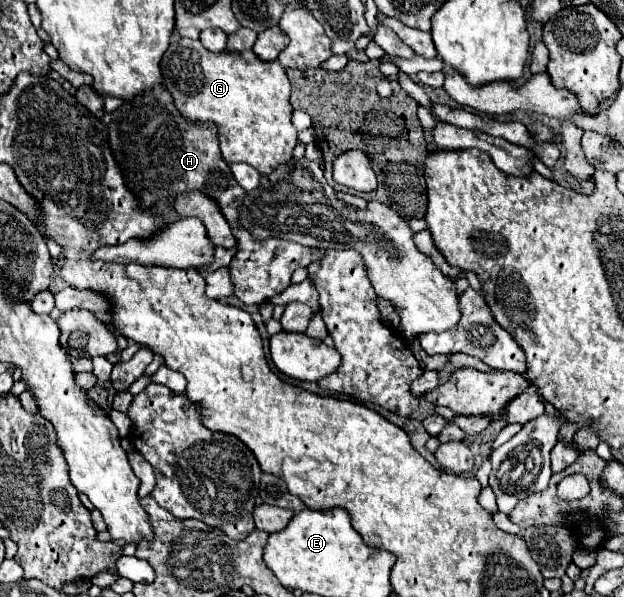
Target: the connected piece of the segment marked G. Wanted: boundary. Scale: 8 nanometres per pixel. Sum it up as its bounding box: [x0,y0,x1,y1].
[162,39,298,175]

